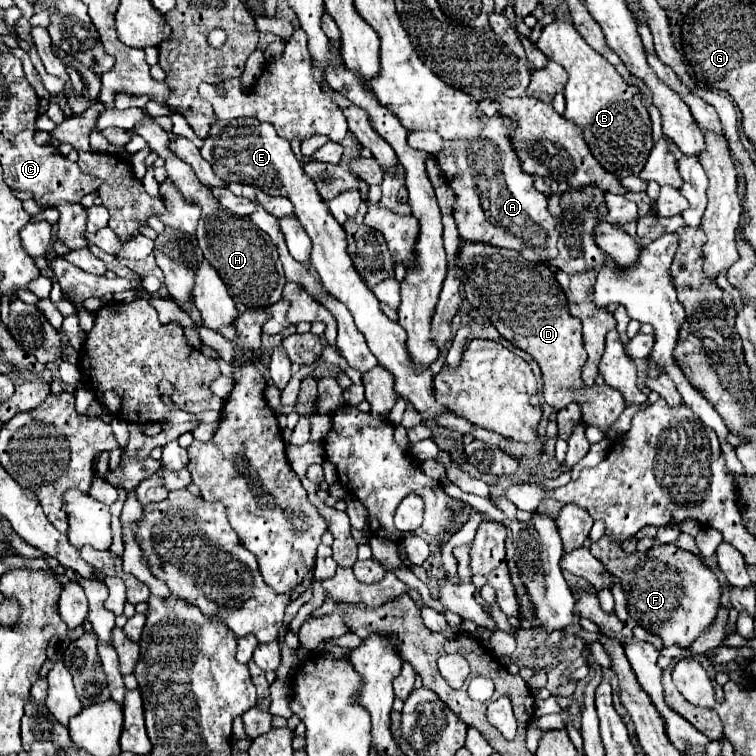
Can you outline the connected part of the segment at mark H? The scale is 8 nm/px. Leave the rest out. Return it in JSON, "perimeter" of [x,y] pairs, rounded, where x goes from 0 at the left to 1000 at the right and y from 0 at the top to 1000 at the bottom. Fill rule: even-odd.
{"perimeter":[[[204,159],[180,164],[177,175],[185,177],[196,188],[201,201],[206,201],[212,209],[220,212],[217,222],[222,228],[222,238],[228,238],[228,243],[243,259],[243,265],[267,275],[267,288],[259,304],[262,325],[270,333],[270,341],[275,344],[275,349],[283,352],[291,368],[296,370],[302,386],[310,392],[312,407],[317,413],[352,410],[365,397],[370,397],[373,381],[378,376],[378,365],[376,365],[365,325],[360,323],[357,312],[349,304],[344,304],[333,291],[325,291],[323,286],[310,286],[307,280],[302,280],[280,259],[280,254],[259,235],[257,225],[249,217],[243,217],[235,206],[230,206],[230,201],[225,201],[220,175]],[[354,354],[362,354],[362,357],[354,357]]]}

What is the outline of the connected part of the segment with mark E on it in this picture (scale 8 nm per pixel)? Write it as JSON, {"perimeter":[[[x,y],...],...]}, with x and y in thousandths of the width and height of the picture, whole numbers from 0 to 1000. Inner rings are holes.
{"perimeter":[[[312,156],[302,159],[302,169],[294,167],[294,159],[283,159],[278,167],[278,177],[270,185],[267,209],[275,212],[286,228],[299,243],[315,241],[315,243],[331,243],[352,257],[360,259],[378,259],[389,270],[389,283],[397,291],[399,302],[413,317],[413,336],[410,336],[410,352],[421,360],[426,378],[444,392],[468,418],[471,434],[481,442],[484,455],[489,466],[500,474],[503,484],[511,487],[521,497],[521,519],[537,529],[545,532],[545,537],[558,545],[558,550],[566,556],[566,550],[577,550],[577,545],[587,545],[582,534],[574,529],[574,495],[571,492],[545,492],[545,481],[540,476],[540,466],[534,466],[534,434],[529,434],[526,426],[508,418],[503,410],[500,394],[487,384],[487,378],[476,370],[474,360],[466,354],[466,344],[458,333],[458,310],[450,296],[439,288],[434,280],[429,265],[423,262],[415,238],[402,228],[397,212],[386,201],[386,193],[381,185],[370,183],[360,164],[339,159],[339,156]],[[458,347],[458,360],[447,360]]]}

